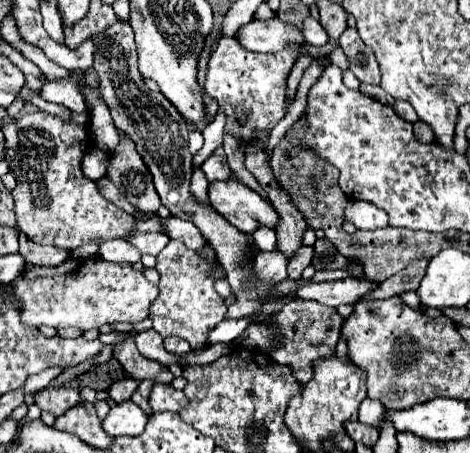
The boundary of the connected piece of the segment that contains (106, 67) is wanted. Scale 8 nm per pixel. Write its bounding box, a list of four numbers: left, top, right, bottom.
[91,21,275,319]

